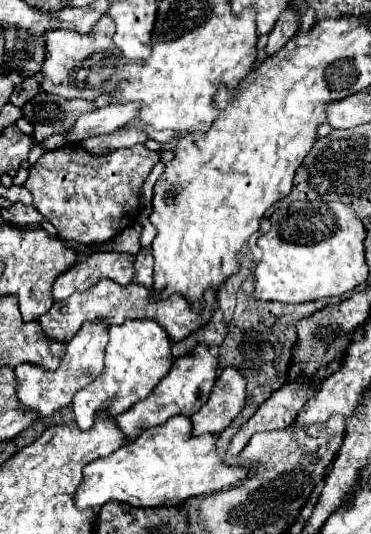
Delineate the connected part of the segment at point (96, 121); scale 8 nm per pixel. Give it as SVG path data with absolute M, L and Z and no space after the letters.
M136 102L128 104L110 104L104 108L98 108L90 114L82 114L76 120L76 126L66 134L70 142L80 142L88 136L96 134L110 134L126 124L136 120Z

